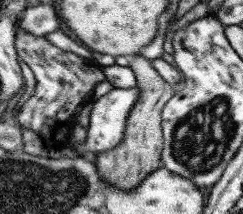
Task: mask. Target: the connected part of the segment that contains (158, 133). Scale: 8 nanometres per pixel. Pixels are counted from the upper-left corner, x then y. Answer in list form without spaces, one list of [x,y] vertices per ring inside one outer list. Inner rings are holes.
[[[141,54],[130,58],[129,67],[135,72],[136,86],[139,86],[139,100],[133,110],[129,111],[129,118],[125,122],[125,136],[120,145],[115,150],[101,152],[96,157],[100,178],[122,191],[130,191],[141,185],[149,174],[153,174],[162,165],[162,111],[169,99],[175,96],[176,89],[175,85],[164,81],[160,73],[151,67],[150,61]]]

